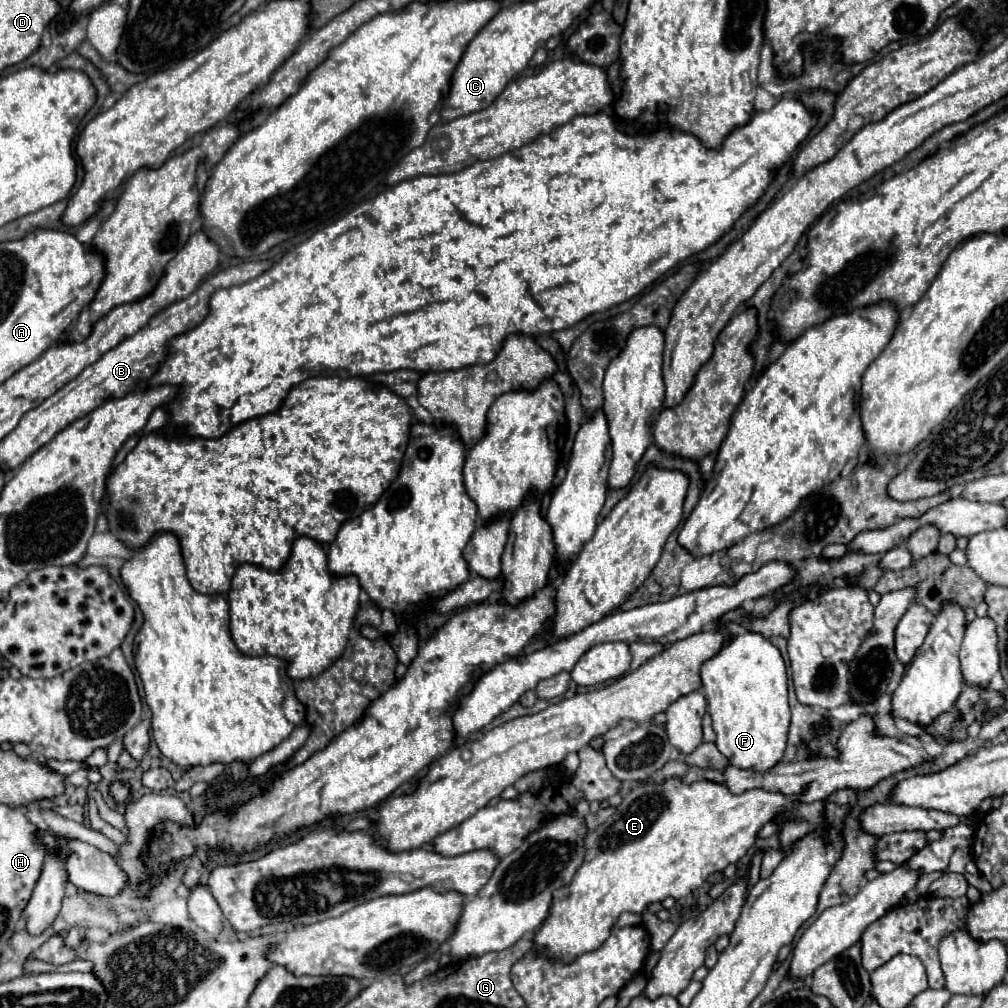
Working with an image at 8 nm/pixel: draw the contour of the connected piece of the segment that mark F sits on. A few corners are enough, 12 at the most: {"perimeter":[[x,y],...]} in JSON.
{"perimeter":[[733,636],[701,666],[717,748],[767,772],[791,710],[781,652]]}

